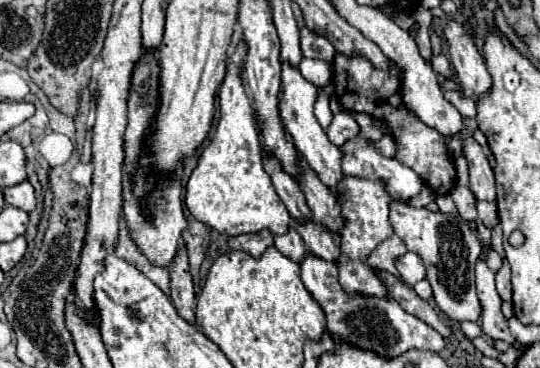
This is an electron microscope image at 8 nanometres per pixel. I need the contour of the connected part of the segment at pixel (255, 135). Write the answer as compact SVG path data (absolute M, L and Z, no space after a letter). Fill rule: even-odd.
M239 41L219 91L221 117L213 137L209 139L197 161L197 167L189 177L185 205L197 221L217 229L219 233L241 235L269 229L273 235L283 235L289 229L291 215L279 201L279 195L275 193L271 179L261 165L261 131L255 119L253 101L247 97L245 85L241 81L245 51L245 43Z

